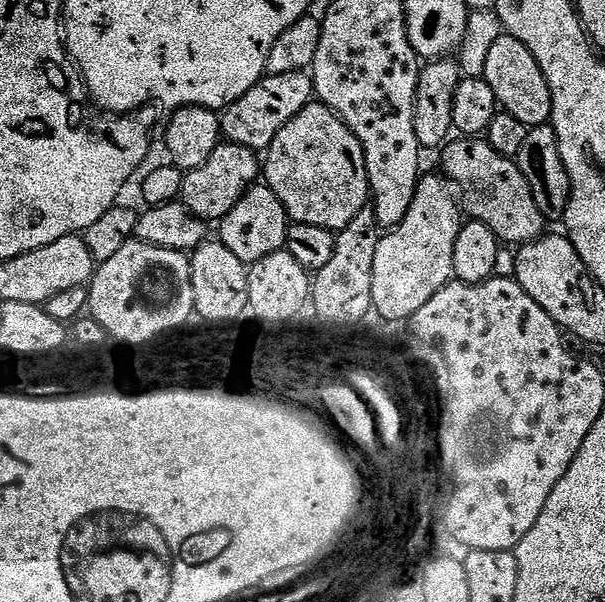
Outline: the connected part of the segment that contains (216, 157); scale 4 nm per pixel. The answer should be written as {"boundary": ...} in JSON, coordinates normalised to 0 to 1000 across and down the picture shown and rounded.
{"boundary":[[[362,236],[360,246],[331,274],[331,281],[306,286],[301,294],[301,322],[298,336],[311,346],[326,364],[364,367],[377,354],[383,354],[383,341],[403,327],[410,312],[421,309],[430,291],[430,264],[403,241]]]}

